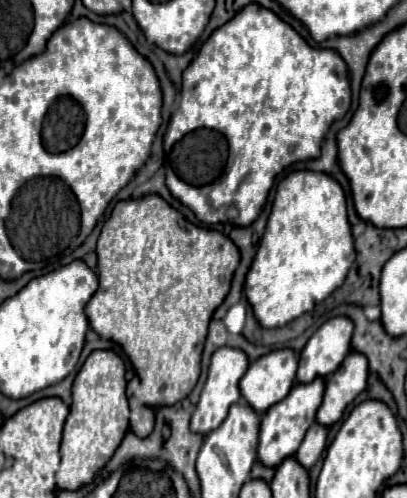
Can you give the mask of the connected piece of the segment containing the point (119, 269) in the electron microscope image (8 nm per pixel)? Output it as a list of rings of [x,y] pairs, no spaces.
[[[157,194],[115,204],[111,218],[105,222],[97,240],[99,288],[87,302],[85,316],[101,338],[113,340],[123,348],[141,380],[145,398],[141,402],[145,406],[173,406],[187,398],[195,388],[209,320],[229,294],[237,264],[239,250],[227,236],[187,222]]]

